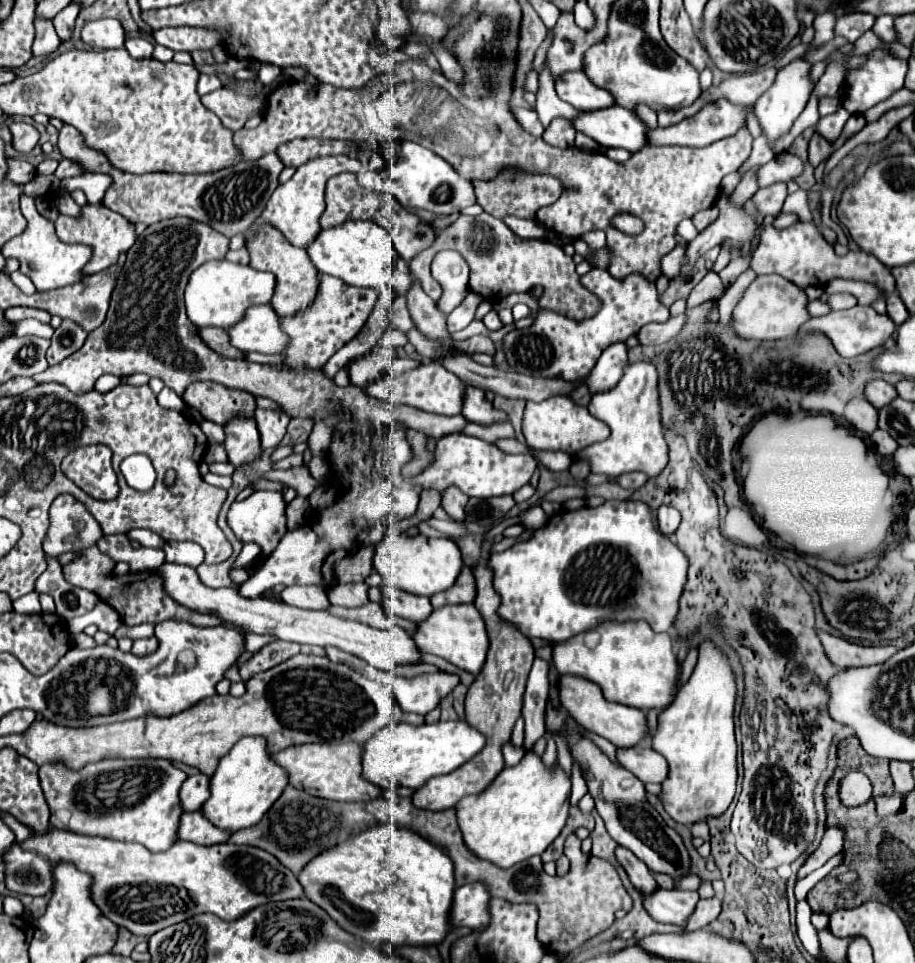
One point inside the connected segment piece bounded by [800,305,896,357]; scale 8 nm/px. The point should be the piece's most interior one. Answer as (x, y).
(860, 329)

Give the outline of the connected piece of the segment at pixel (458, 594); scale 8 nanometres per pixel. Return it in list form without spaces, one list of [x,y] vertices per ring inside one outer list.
[[[464,565],[456,583],[450,589],[432,595],[430,603],[432,603],[432,607],[442,607],[446,603],[474,601],[474,597],[476,597],[476,581],[474,581],[474,575],[472,575],[472,567]]]

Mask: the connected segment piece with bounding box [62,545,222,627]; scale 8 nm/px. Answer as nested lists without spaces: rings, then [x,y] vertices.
[[[92,545],[88,549],[78,551],[78,557],[74,561],[62,565],[62,573],[68,583],[94,591],[100,599],[104,599],[110,607],[114,607],[114,611],[120,615],[122,623],[128,627],[140,625],[140,623],[160,623],[160,621],[174,619],[174,617],[180,621],[198,625],[198,627],[214,627],[214,625],[222,623],[222,619],[218,615],[198,613],[198,611],[182,607],[178,601],[170,599],[170,595],[164,591],[164,581],[162,581],[160,573],[140,571],[140,573],[116,575],[114,567],[116,567],[116,561],[110,559],[106,553],[102,553],[96,545]]]

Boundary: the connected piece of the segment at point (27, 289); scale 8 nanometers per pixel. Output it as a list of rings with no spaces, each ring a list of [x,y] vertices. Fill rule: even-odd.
[[[16,271],[16,273],[10,273],[10,277],[14,279],[14,283],[24,291],[24,293],[36,293],[36,287],[34,287],[34,283],[30,281],[30,277],[26,277],[26,275],[22,275],[20,271]]]

